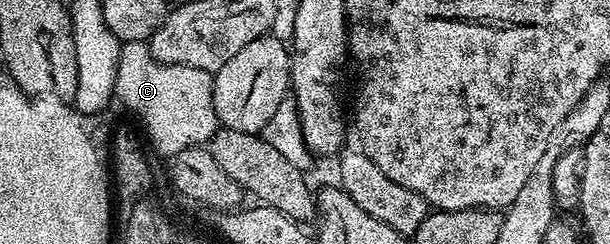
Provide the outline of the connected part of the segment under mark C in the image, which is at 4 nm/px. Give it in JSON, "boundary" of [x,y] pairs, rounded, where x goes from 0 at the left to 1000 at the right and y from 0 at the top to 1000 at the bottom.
{"boundary":[[[238,168],[208,172],[198,180],[187,393],[228,488],[241,545],[238,561],[246,607],[249,594],[270,652],[280,652],[290,627],[300,623],[303,607],[331,598],[344,582],[348,557],[357,537],[359,500],[354,451],[349,447],[349,324],[351,303],[339,287],[257,254]]]}

